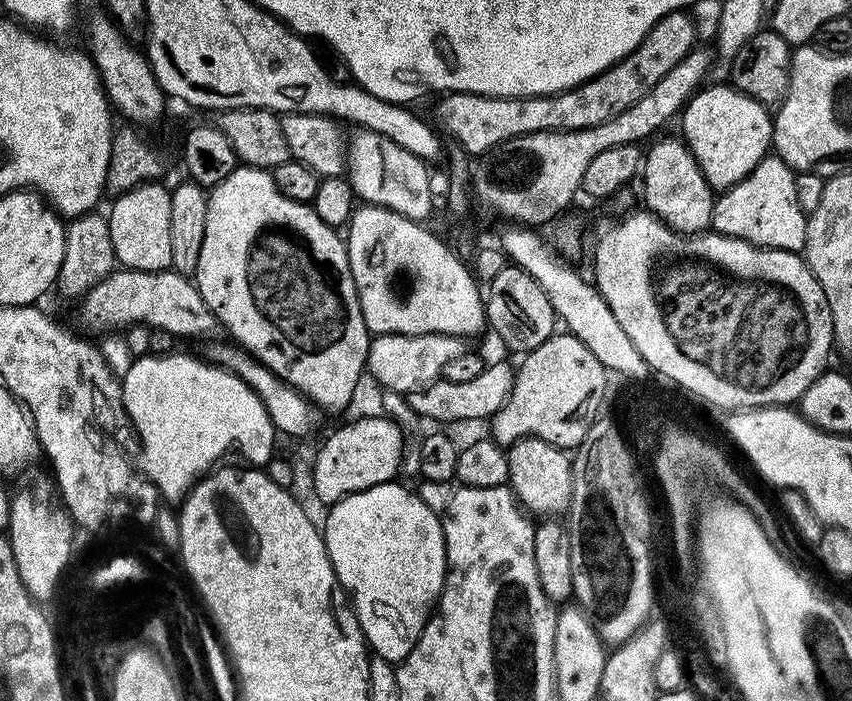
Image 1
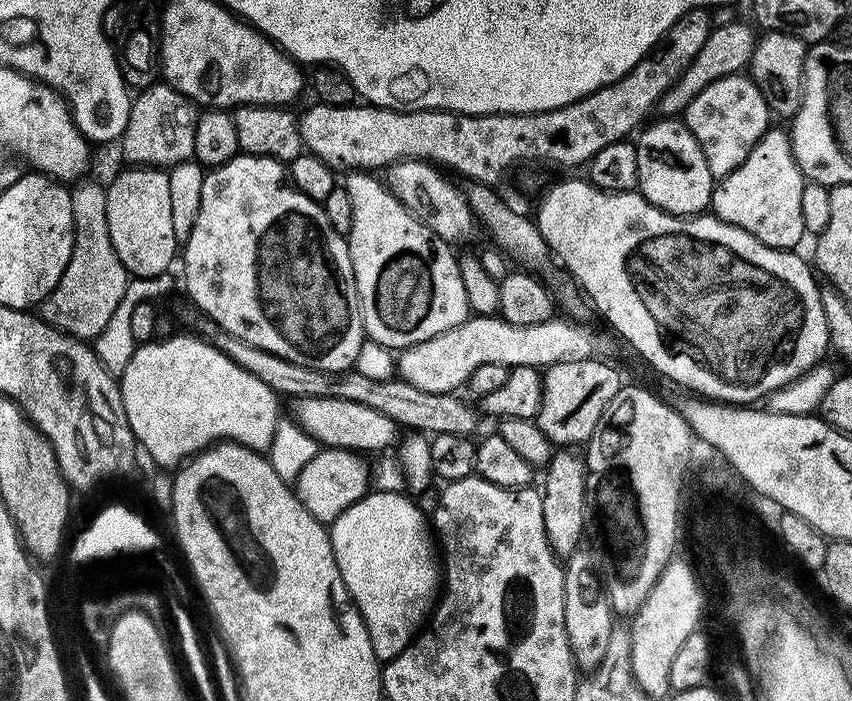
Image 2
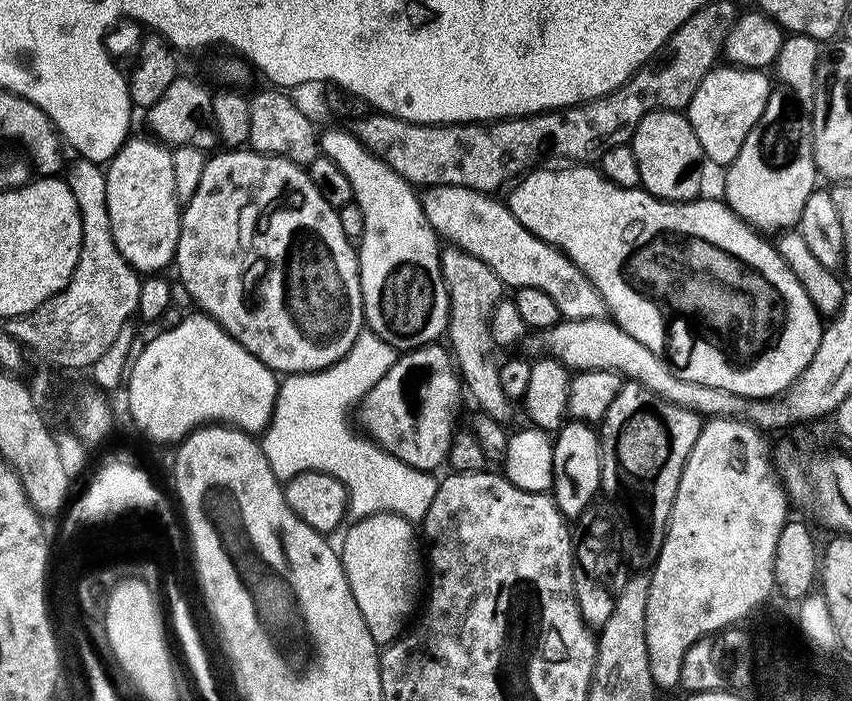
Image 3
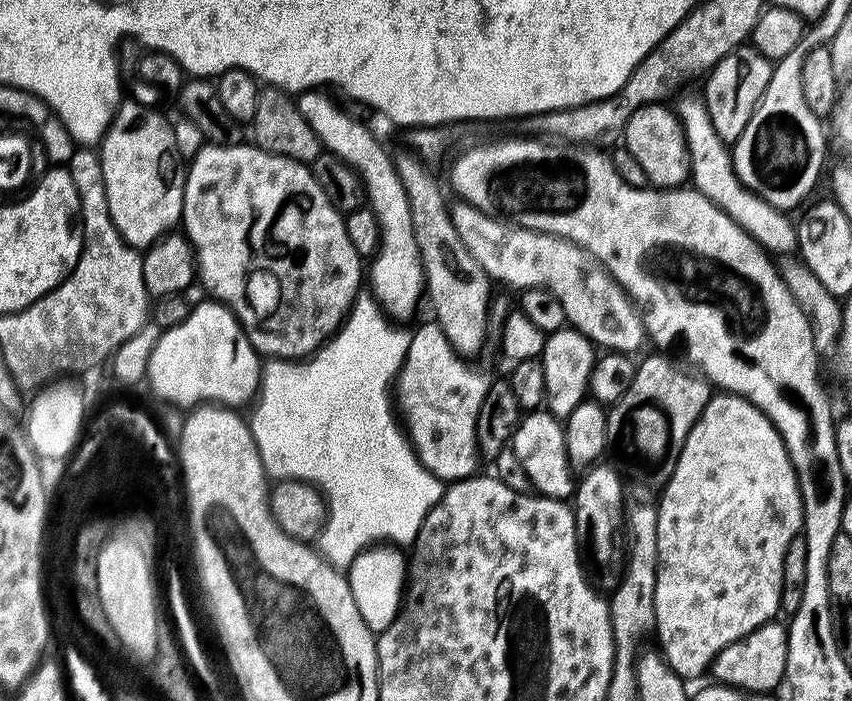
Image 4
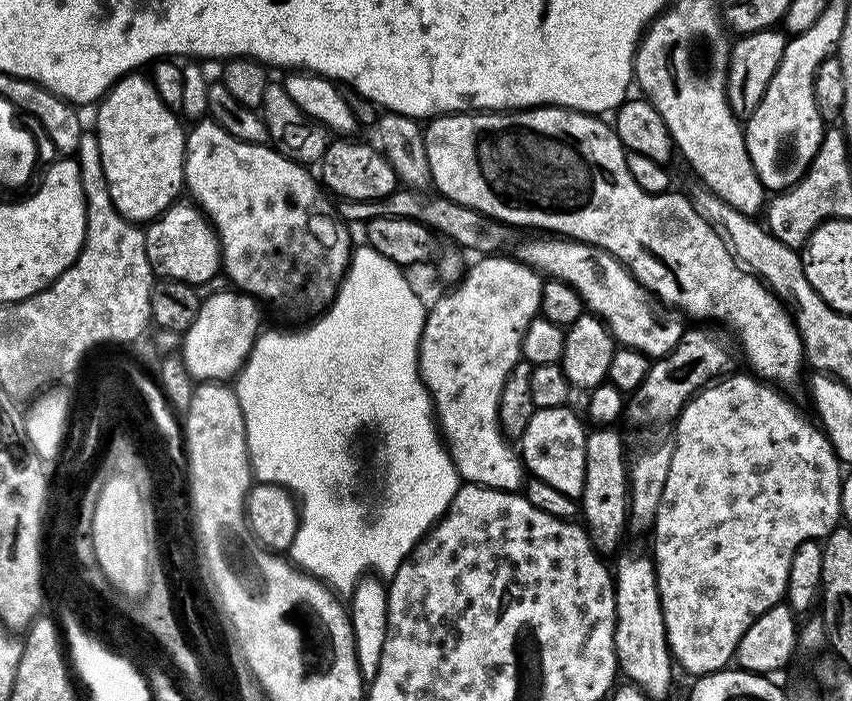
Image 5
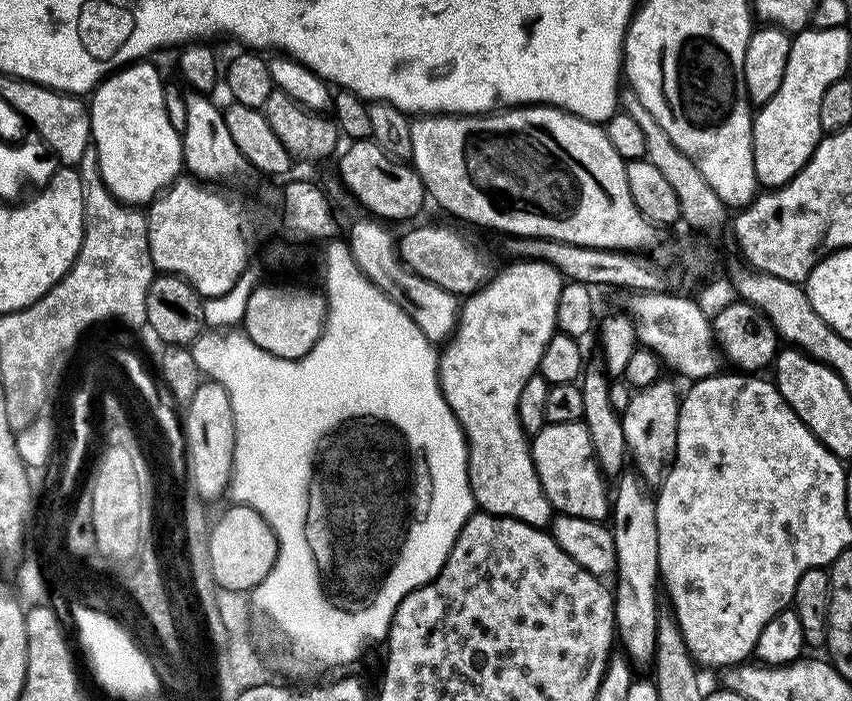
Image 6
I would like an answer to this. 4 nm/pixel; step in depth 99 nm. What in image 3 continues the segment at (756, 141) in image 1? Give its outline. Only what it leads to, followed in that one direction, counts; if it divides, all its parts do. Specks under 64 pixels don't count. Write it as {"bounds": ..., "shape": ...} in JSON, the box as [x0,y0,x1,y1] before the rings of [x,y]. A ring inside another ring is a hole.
{"bounds":[686,66,774,166],"shape":[[[717,66],[706,74],[706,78],[702,78],[698,90],[694,90],[694,98],[690,98],[686,115],[694,134],[698,134],[704,159],[709,165],[727,166],[738,158],[738,150],[742,150],[746,134],[750,134],[762,118],[762,110],[766,110],[768,97],[774,91],[768,74],[758,68]]]}

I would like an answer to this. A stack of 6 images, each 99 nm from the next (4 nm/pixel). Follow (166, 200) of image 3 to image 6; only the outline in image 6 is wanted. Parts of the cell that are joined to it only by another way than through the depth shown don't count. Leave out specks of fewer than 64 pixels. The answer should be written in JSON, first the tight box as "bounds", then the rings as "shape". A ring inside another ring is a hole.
{"bounds":[88,70,184,206],"shape":[[[117,70],[92,89],[88,104],[91,147],[98,154],[102,182],[116,200],[147,206],[181,175],[184,141],[166,114],[166,80],[156,72],[132,71],[136,70]]]}

